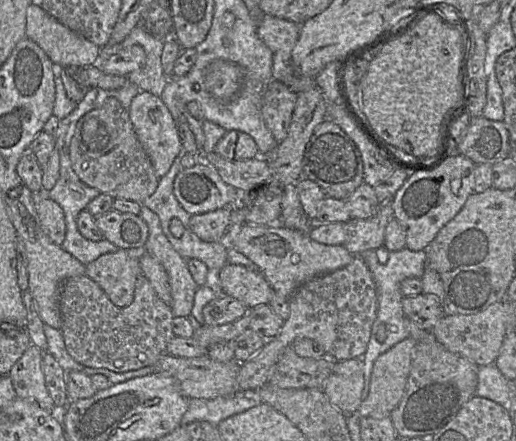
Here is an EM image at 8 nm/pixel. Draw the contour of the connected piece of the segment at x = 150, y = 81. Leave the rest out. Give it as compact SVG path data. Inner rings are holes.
M136 25L121 43L100 48L98 62L106 61L112 55L131 46L143 48L146 63L142 69L130 73L127 76L128 81L135 84L141 91L160 98L167 84L167 77L161 65L164 42L154 38L144 28Z

